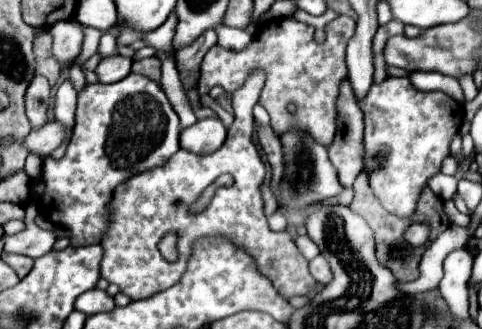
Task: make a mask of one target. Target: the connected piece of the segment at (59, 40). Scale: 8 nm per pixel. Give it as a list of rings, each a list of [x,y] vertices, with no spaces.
[[[60,21],[60,23],[54,23],[48,33],[52,37],[52,55],[60,65],[70,63],[70,59],[78,57],[82,47],[80,23]]]

